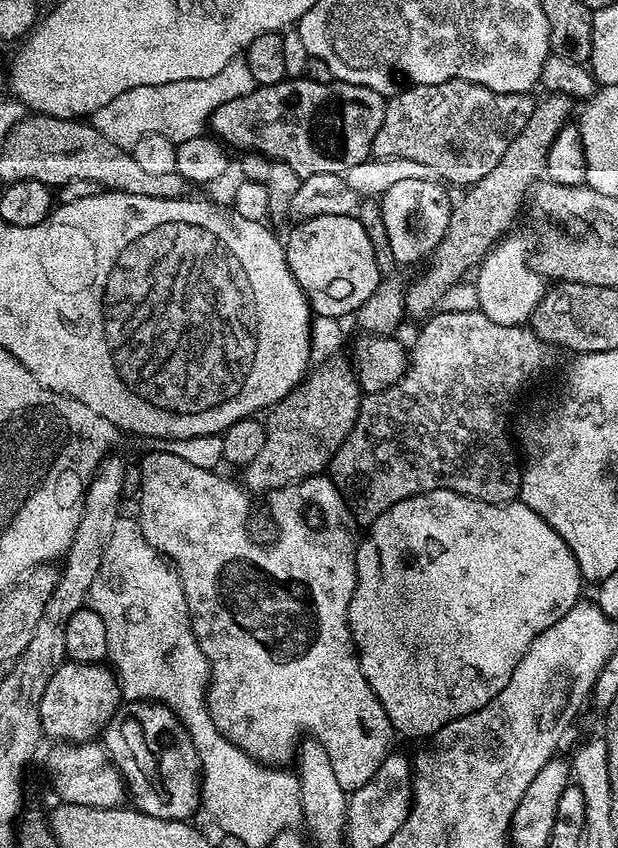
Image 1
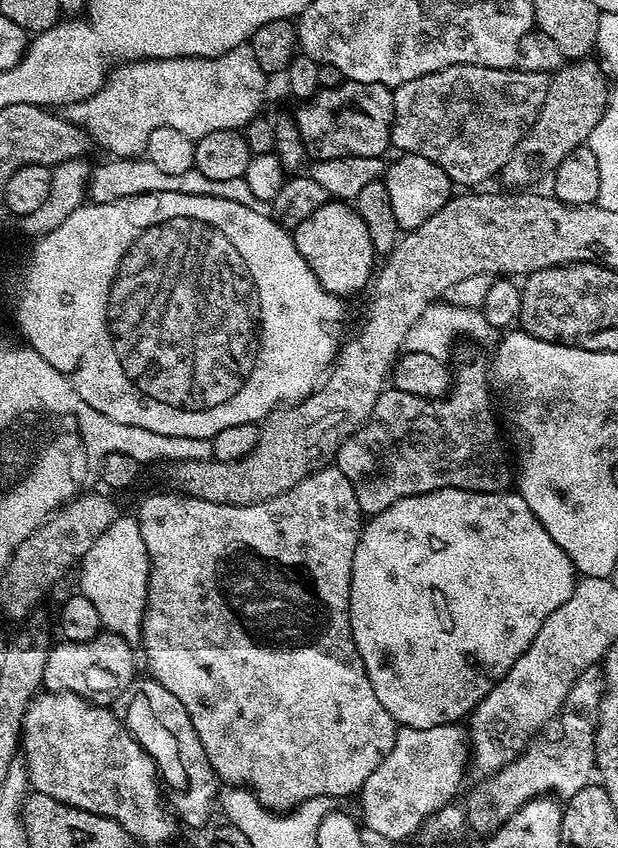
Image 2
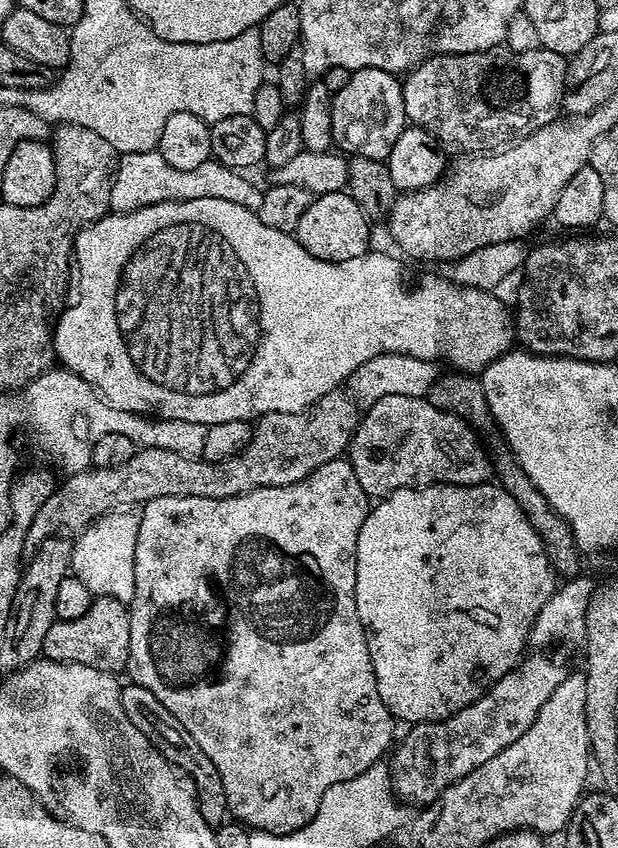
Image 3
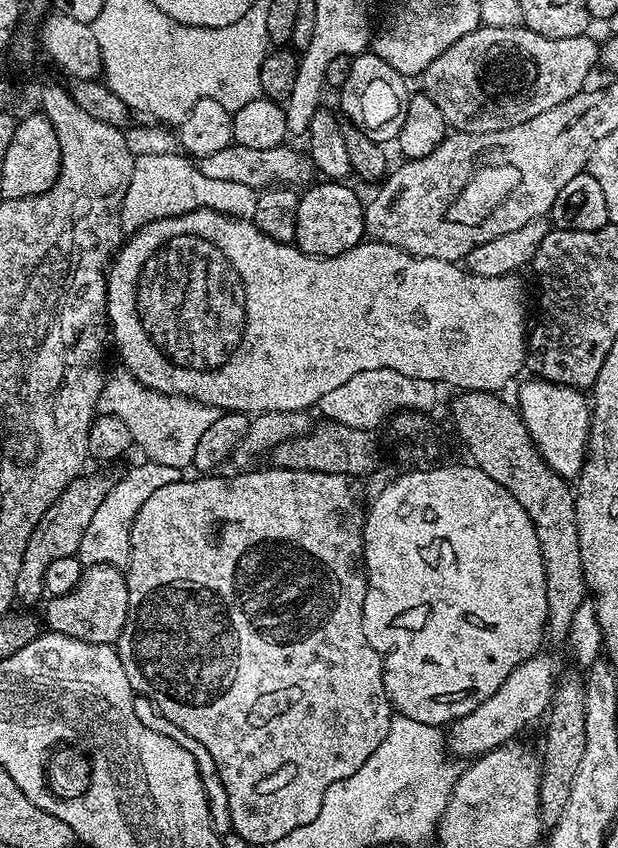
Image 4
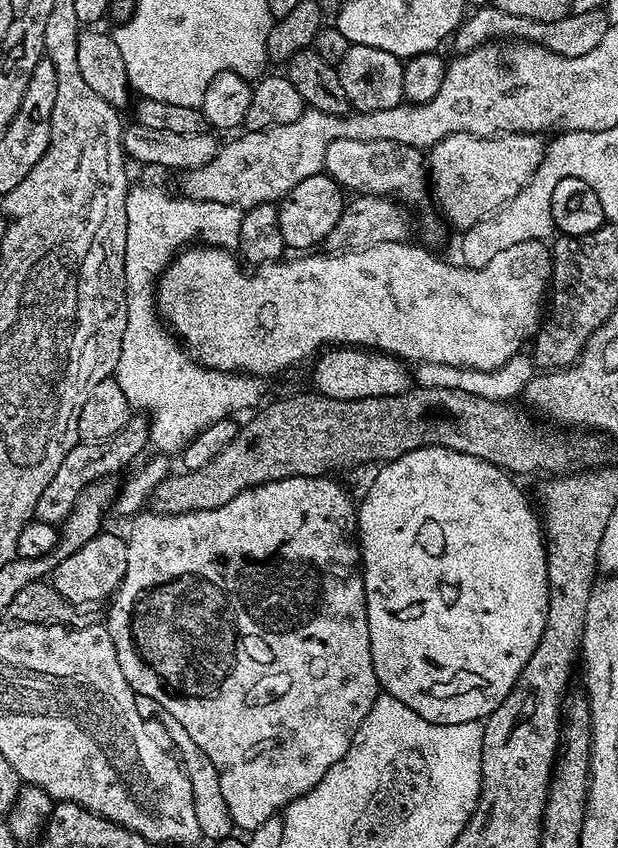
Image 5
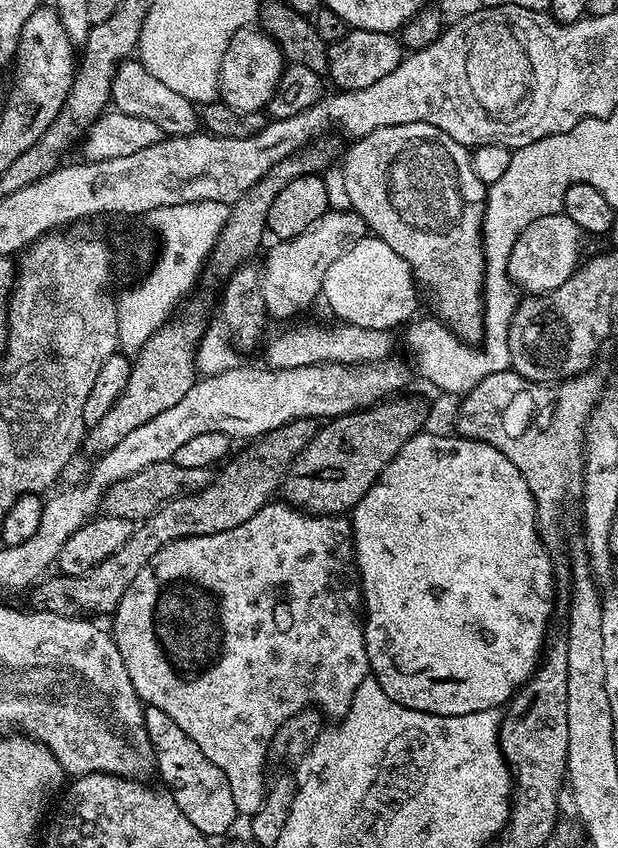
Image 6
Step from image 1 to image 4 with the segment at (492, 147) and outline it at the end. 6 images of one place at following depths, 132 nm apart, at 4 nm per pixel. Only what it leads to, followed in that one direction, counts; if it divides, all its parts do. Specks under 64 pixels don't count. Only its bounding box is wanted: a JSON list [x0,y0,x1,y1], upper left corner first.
[422,28,601,132]

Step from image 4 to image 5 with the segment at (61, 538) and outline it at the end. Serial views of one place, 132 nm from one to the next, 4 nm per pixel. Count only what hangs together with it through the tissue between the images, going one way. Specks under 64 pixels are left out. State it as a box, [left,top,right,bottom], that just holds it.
[36,414,150,525]

